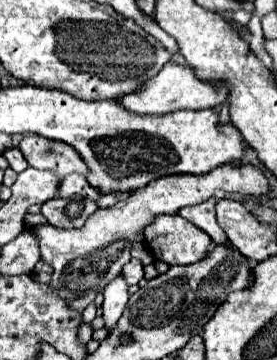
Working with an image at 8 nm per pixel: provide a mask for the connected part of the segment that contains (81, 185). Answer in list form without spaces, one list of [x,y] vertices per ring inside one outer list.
[[[70,173],[68,177],[62,179],[62,187],[58,189],[58,197],[72,197],[72,195],[84,195],[90,199],[98,199],[100,195],[94,195],[92,187],[86,183],[86,177],[78,175],[78,173]]]

